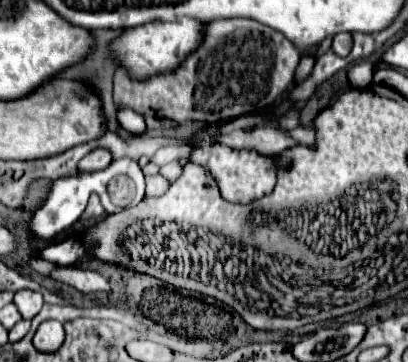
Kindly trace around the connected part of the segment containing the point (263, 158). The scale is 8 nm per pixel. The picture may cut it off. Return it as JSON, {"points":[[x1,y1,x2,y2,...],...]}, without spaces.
{"points":[[218,121,218,123,208,123,204,129,200,129,192,137,192,155,190,163,202,165,210,171,210,175,218,181,220,195,230,201,230,203,252,203,268,193,274,191,276,185,276,165,268,155,262,155,254,149,232,149,224,143,218,141,218,131,220,127,228,121]]}

